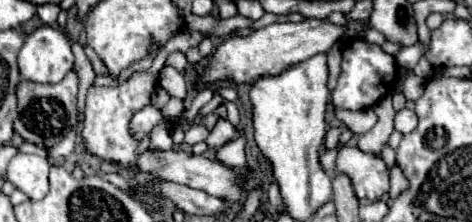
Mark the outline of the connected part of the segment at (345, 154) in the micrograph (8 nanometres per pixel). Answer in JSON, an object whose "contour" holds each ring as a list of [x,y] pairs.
{"contour":[[[342,146],[338,150],[334,174],[350,178],[358,200],[376,202],[384,192],[388,192],[388,170],[382,158],[370,156],[360,148]]]}

